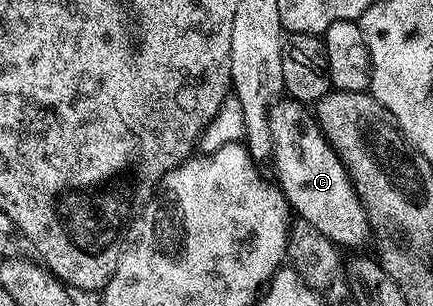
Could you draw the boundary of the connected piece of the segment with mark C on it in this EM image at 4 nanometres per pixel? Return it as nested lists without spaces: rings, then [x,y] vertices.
[[[287,97],[270,105],[267,117],[273,145],[271,159],[275,161],[278,188],[300,220],[311,223],[339,247],[355,247],[366,239],[370,218],[357,197],[345,165],[330,147],[316,118],[306,109],[302,102]]]

